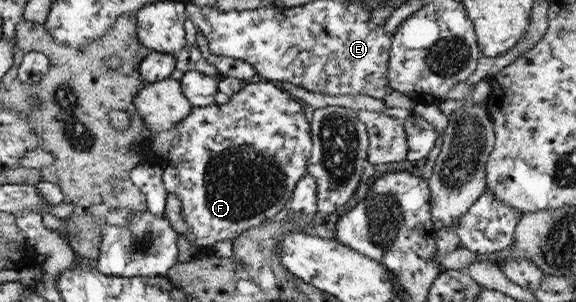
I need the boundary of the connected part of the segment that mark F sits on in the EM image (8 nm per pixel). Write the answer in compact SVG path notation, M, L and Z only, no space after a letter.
M260 81L256 83L247 83L242 90L238 91L224 104L212 104L206 107L192 107L191 113L187 115L183 121L177 123L175 128L178 130L178 138L174 140L174 146L169 152L167 159L162 162L163 165L163 182L168 192L179 195L181 203L183 204L184 221L190 227L190 238L193 245L195 245L200 253L211 251L218 241L231 241L240 237L240 233L245 233L254 227L258 227L274 217L284 203L290 199L292 191L295 191L300 179L302 179L308 171L308 157L310 155L310 147L313 146L310 139L310 128L308 121L304 117L302 105L300 102L294 101L294 97L288 97L284 91L280 91L276 85L270 81Z

